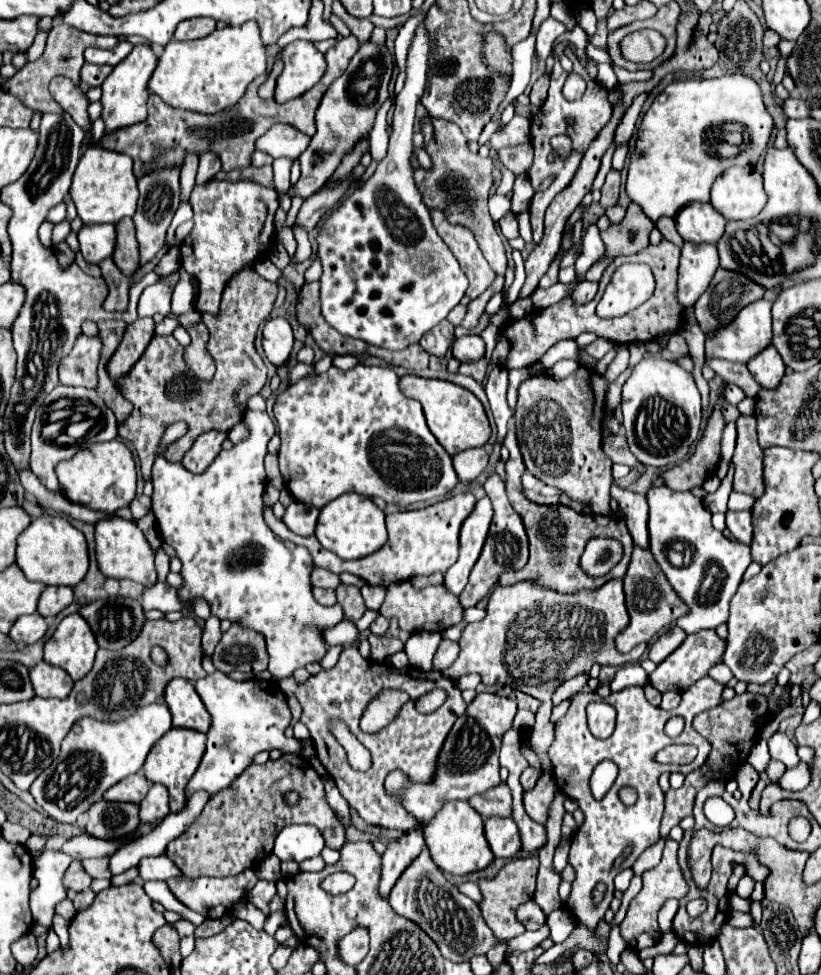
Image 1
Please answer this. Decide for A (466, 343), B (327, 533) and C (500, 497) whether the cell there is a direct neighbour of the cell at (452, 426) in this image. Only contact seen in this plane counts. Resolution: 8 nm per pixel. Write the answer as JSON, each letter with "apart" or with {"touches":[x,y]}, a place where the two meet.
{"A":"apart","B":"apart","C":"apart"}

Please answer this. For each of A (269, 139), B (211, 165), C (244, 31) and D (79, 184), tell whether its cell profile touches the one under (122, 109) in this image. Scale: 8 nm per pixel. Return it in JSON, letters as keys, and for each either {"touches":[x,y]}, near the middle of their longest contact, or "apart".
{"A":"apart","B":"apart","C":{"touches":[151,74]},"D":"apart"}

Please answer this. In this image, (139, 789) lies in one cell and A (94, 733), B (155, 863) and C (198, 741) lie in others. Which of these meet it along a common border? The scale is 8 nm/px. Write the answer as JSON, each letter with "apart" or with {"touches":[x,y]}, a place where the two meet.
{"A":{"touches":[121,780]},"B":"apart","C":{"touches":[146,777]}}

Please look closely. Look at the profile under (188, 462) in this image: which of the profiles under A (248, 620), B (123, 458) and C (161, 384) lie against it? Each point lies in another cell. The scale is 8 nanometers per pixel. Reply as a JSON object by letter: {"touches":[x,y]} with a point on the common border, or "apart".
{"A":{"touches":[205,470]},"B":"apart","C":{"touches":[198,437]}}

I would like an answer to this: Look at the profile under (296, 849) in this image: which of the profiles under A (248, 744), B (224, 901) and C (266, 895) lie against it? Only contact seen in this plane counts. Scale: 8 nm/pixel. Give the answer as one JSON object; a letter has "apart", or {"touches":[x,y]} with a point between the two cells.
{"A":"apart","B":"apart","C":"apart"}

